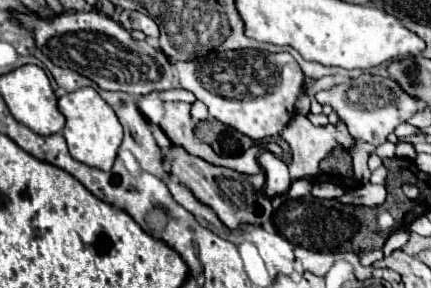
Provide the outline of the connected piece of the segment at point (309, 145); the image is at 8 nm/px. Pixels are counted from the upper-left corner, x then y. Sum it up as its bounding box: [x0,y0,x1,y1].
[281,114,355,180]

